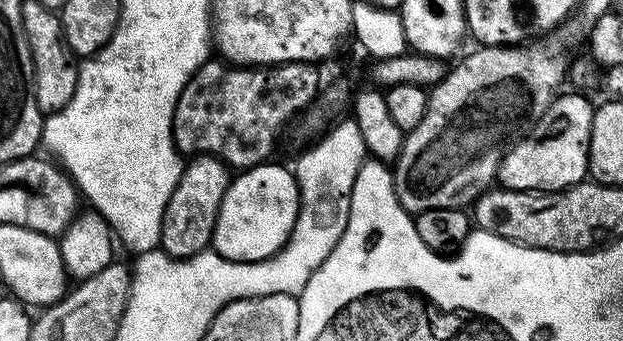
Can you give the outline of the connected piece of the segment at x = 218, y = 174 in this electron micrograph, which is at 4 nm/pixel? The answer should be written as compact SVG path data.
M198 155L191 161L194 162L183 168L182 178L176 183L176 191L172 191L172 199L168 199L162 220L160 248L171 259L191 257L211 248L220 203L232 180L231 170L217 157Z

